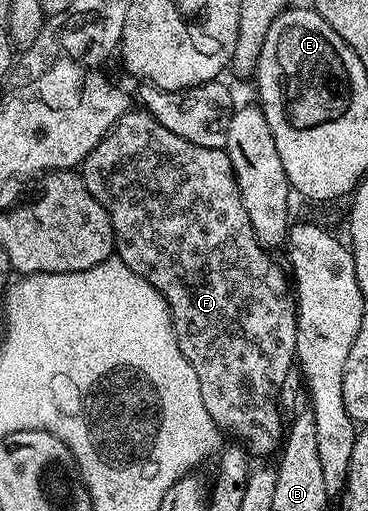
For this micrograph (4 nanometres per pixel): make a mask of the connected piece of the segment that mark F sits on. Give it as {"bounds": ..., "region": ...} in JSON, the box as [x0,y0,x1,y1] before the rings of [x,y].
{"bounds":[79,107,297,459],"region":[[[133,107],[111,126],[108,135],[98,143],[95,151],[91,151],[91,155],[85,157],[79,172],[81,178],[87,183],[87,191],[91,191],[91,195],[95,195],[95,199],[104,207],[111,219],[116,256],[120,257],[124,265],[131,267],[131,271],[135,271],[135,275],[147,279],[147,283],[151,283],[151,287],[155,287],[155,291],[159,291],[159,295],[163,295],[169,308],[175,339],[179,343],[179,351],[183,351],[183,359],[187,359],[187,363],[191,363],[191,367],[195,367],[195,375],[199,375],[199,391],[203,391],[203,407],[207,407],[207,415],[211,415],[211,419],[216,423],[218,429],[222,431],[230,429],[237,436],[234,438],[244,445],[254,458],[269,459],[269,456],[272,458],[278,452],[283,441],[283,421],[281,425],[283,413],[278,406],[277,396],[287,371],[294,368],[295,365],[297,311],[294,302],[287,296],[286,270],[284,268],[281,270],[273,262],[274,254],[262,247],[255,239],[253,228],[247,219],[247,209],[243,207],[243,199],[239,195],[231,159],[225,154],[224,149],[199,147],[187,139],[179,139],[179,135],[175,135],[175,131],[167,131],[167,127],[158,123],[146,109]]]}

